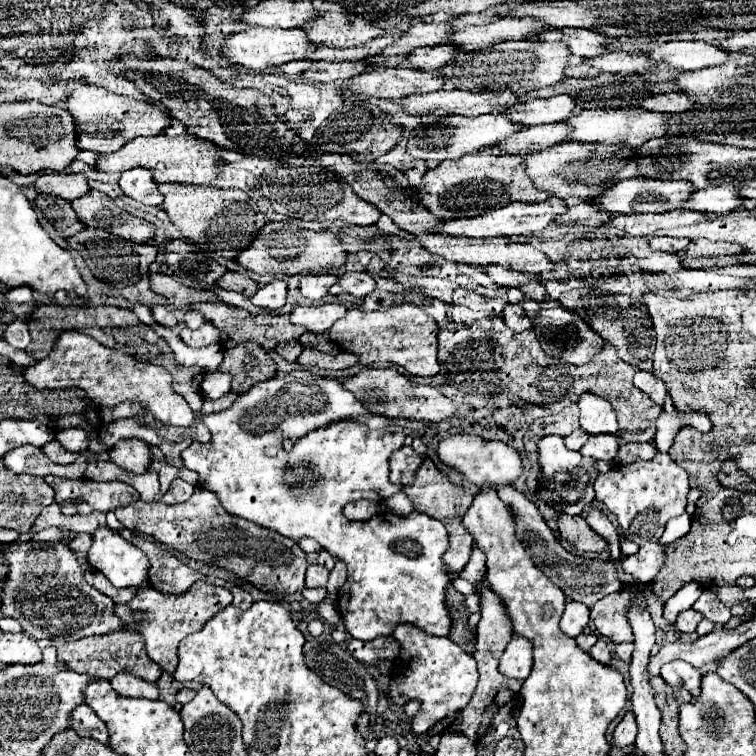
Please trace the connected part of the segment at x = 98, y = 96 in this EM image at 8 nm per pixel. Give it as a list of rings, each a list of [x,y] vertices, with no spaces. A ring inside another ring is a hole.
[[[78,86],[66,98],[64,108],[74,116],[74,122],[78,124],[78,148],[92,150],[98,154],[114,152],[136,136],[162,134],[168,128],[170,120],[166,110],[160,110],[156,104],[146,104],[128,96],[118,96],[100,86]]]

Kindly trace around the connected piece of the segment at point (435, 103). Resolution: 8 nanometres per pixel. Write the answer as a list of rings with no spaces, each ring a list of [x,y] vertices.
[[[438,90],[430,94],[412,94],[398,100],[402,110],[410,116],[436,114],[436,116],[480,116],[502,112],[518,102],[518,96],[512,92],[482,92],[472,94],[464,90]]]

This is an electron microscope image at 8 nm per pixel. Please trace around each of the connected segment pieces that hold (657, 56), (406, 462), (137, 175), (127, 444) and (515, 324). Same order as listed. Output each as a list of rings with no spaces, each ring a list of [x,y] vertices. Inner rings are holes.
[[[666,42],[646,52],[646,56],[652,58],[654,62],[666,62],[676,70],[698,70],[722,64],[732,54],[708,42]]]
[[[402,446],[390,456],[390,482],[400,486],[412,484],[420,464],[422,458],[410,446]]]
[[[132,168],[130,172],[122,172],[120,188],[128,198],[134,198],[146,206],[160,206],[164,196],[158,192],[158,184],[152,180],[152,172],[148,168]]]
[[[120,440],[110,450],[110,460],[128,472],[144,474],[150,466],[150,454],[152,454],[152,460],[168,462],[158,446],[148,446],[142,440]]]
[[[506,304],[504,322],[514,332],[524,332],[524,330],[530,330],[532,328],[530,318],[526,316],[526,312],[524,312],[524,308],[520,304]]]

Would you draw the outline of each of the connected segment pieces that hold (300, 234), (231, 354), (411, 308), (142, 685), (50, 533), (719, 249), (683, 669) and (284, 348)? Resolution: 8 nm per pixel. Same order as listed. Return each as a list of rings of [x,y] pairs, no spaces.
[[[278,228],[264,230],[258,238],[234,258],[242,268],[256,274],[316,274],[324,268],[340,268],[346,262],[346,254],[334,232],[314,232],[302,228]]]
[[[246,342],[226,350],[218,370],[228,372],[234,378],[234,384],[232,384],[234,390],[246,392],[252,384],[274,378],[276,364],[262,346],[254,342]]]
[[[414,304],[392,306],[384,312],[362,312],[360,308],[350,308],[346,316],[330,328],[330,340],[344,352],[356,354],[362,366],[374,362],[394,362],[406,368],[410,376],[436,376],[440,372],[436,360],[436,334],[438,326],[434,320]]]
[[[120,672],[118,676],[114,676],[114,680],[110,680],[112,688],[116,694],[120,696],[128,696],[128,698],[148,698],[148,700],[156,700],[158,698],[158,688],[156,684],[150,684],[142,678],[136,678],[128,672]]]
[[[46,528],[46,530],[30,536],[30,542],[62,542],[62,544],[66,544],[70,540],[72,540],[72,534],[64,536],[58,528]]]
[[[696,238],[688,244],[686,256],[724,256],[724,254],[740,254],[744,252],[740,244],[732,242],[710,242],[706,238]]]
[[[674,660],[662,666],[662,678],[670,686],[680,686],[686,688],[692,696],[700,692],[700,670],[694,668],[692,664],[686,664],[682,660]]]
[[[290,340],[290,342],[282,342],[282,344],[278,344],[274,350],[276,350],[284,360],[288,360],[288,362],[296,362],[296,358],[298,358],[300,352],[304,350],[304,346],[302,346],[298,340]]]

